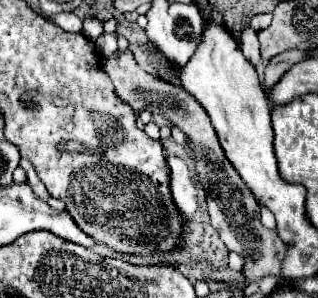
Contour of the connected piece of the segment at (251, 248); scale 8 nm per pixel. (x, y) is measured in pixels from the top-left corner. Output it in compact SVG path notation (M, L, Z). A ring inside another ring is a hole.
M130 48L104 60L102 66L104 66L106 74L110 76L110 80L114 82L116 94L126 104L130 104L134 112L148 110L148 106L150 106L152 112L162 114L166 120L172 122L172 126L176 126L176 128L172 128L172 138L174 138L174 142L178 142L182 146L186 144L190 148L190 158L194 164L196 178L206 192L206 204L208 204L212 226L218 228L218 234L220 234L222 242L228 246L228 250L238 252L244 258L242 274L250 282L256 282L266 276L282 278L282 260L286 258L286 246L280 240L280 236L276 234L276 230L266 230L262 226L260 204L256 202L250 188L242 182L242 178L230 164L230 160L226 160L226 154L218 142L216 130L212 128L210 116L202 108L202 104L198 104L198 100L190 92L182 90L180 86L174 86L166 80L160 80L160 78L144 72L136 64Z

